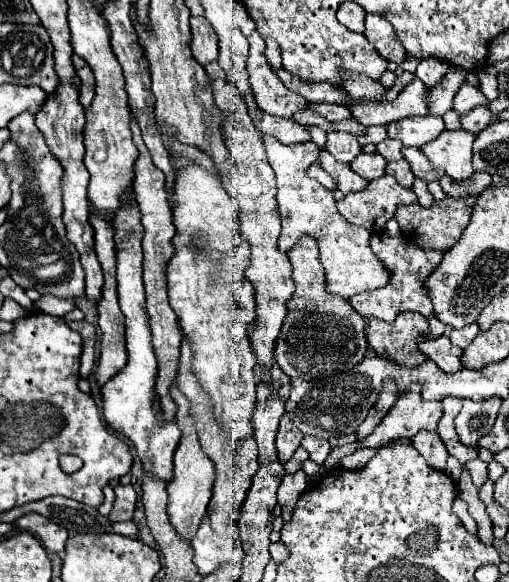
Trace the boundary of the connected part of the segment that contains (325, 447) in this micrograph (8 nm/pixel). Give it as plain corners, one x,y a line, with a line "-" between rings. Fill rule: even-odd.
306,436
302,440
302,448
308,450
310,460
314,460
316,464
324,464
324,460
330,454
330,444
328,444
328,438
324,438
324,436
314,436
314,438

